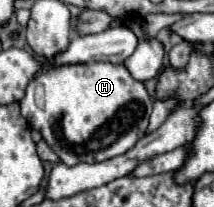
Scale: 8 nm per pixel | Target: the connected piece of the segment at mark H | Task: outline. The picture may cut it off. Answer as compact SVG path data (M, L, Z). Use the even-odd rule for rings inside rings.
M85 63L85 65L63 65L35 77L19 101L21 115L29 125L41 131L43 139L57 153L65 165L75 163L101 163L117 155L127 153L135 141L147 133L149 117L153 111L153 97L147 93L145 83L131 79L131 73L123 65L113 63Z

